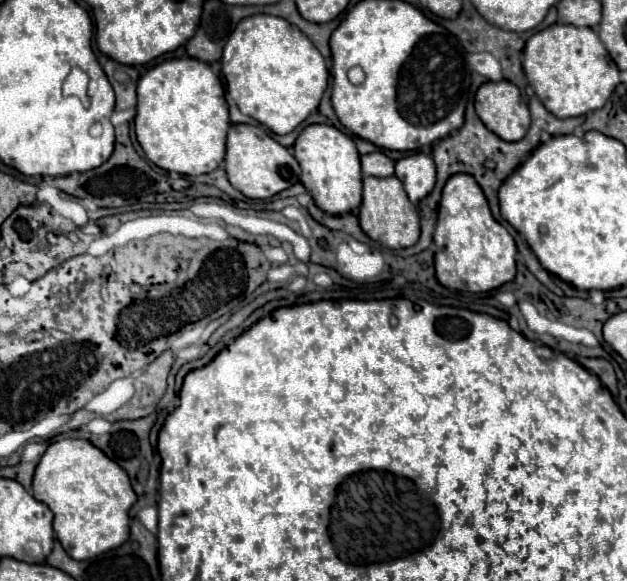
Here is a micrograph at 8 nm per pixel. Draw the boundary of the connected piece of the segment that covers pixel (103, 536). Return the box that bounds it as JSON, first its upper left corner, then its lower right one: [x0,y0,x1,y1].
[34,439,136,559]

